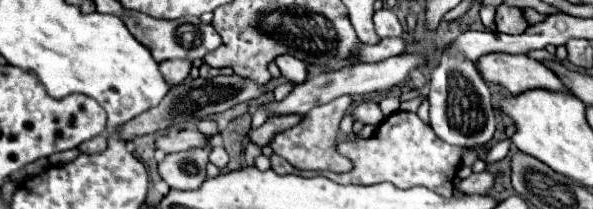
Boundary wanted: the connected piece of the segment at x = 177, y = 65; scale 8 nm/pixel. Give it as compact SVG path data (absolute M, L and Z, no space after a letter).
M164 60L158 64L164 80L170 84L170 88L174 88L176 84L182 84L190 72L190 62L188 60Z

